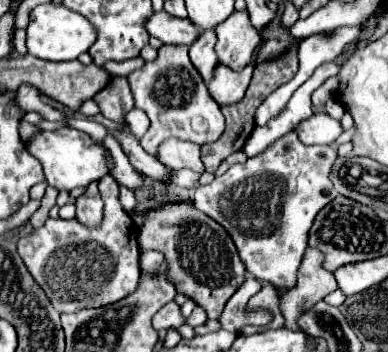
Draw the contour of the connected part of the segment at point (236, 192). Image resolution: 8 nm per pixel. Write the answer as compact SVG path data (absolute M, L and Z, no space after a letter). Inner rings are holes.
M292 131L284 135L284 139L268 147L264 155L250 157L242 165L232 165L224 175L216 177L212 183L196 187L194 207L204 215L212 217L232 235L248 273L252 273L260 281L272 283L274 287L292 289L292 285L296 285L298 265L308 247L308 231L314 223L314 217L324 205L334 201L338 195L332 187L332 181L328 179L334 159L336 151L332 147L308 147L300 143L298 135Z

